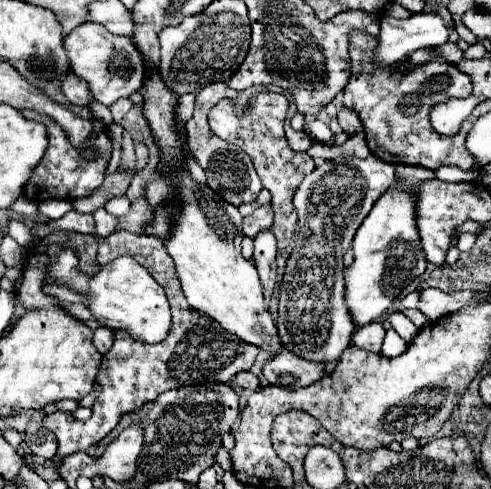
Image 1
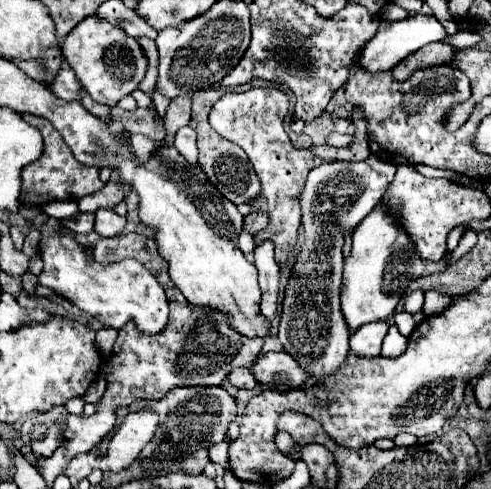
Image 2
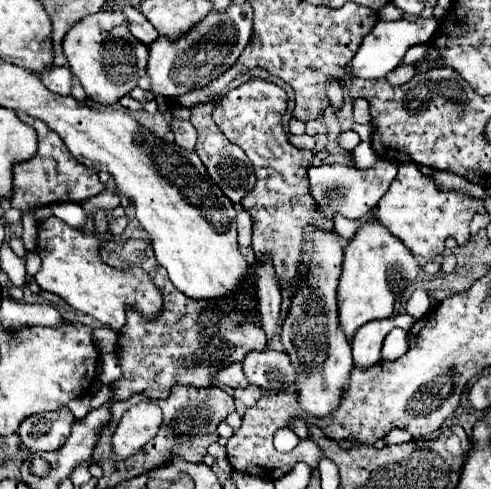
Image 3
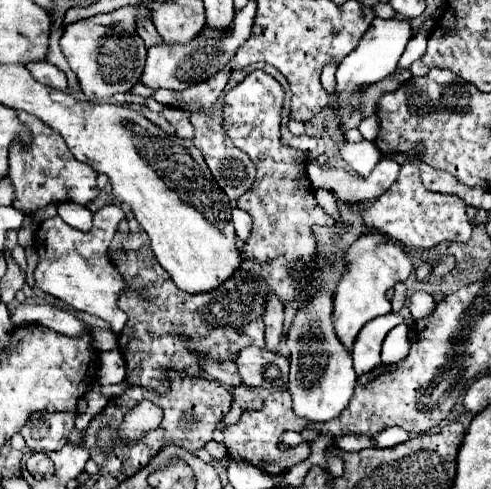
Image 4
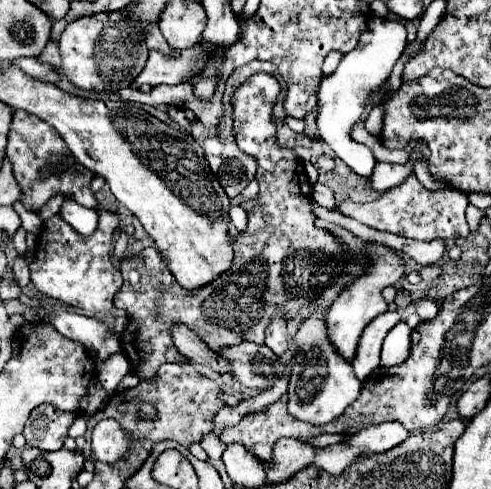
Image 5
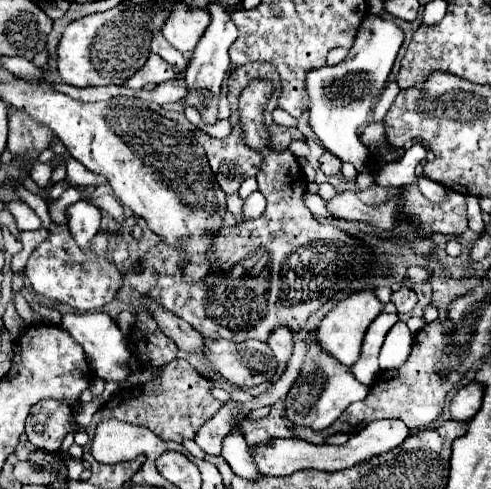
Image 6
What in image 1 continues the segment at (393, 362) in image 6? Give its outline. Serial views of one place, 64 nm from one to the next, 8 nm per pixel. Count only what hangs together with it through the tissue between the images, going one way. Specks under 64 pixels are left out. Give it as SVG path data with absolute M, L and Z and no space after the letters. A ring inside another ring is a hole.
M392 328L386 332L386 338L384 338L384 344L382 344L382 354L388 356L388 358L396 358L400 354L404 354L408 348L406 340L402 340Z

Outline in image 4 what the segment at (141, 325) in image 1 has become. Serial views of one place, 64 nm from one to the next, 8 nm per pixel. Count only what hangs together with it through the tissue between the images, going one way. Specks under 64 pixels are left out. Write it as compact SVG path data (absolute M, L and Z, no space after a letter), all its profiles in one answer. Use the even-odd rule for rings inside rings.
M118 204L104 206L94 214L94 226L90 232L80 232L70 228L60 216L44 220L36 230L34 248L40 256L40 262L34 270L36 286L76 310L88 312L106 320L114 334L120 334L124 328L124 312L118 308L120 294L128 288L122 274L110 264L108 248L116 234L118 222L124 218L124 212Z

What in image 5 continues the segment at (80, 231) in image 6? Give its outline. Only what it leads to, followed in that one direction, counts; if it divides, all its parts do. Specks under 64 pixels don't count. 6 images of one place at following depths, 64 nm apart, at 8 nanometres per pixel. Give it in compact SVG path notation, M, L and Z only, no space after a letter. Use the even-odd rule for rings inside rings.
M64 200L60 216L82 236L90 236L98 224L98 212L92 208L84 208L74 200Z

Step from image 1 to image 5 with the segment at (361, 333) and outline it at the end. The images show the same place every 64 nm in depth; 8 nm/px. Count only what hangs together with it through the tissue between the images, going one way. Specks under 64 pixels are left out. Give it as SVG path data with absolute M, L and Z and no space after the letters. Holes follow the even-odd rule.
M384 312L380 316L376 316L364 328L364 332L360 336L360 344L356 348L356 356L352 360L354 372L356 372L360 382L364 382L376 366L380 366L380 348L382 348L384 336L398 322L400 322L400 314L398 312Z

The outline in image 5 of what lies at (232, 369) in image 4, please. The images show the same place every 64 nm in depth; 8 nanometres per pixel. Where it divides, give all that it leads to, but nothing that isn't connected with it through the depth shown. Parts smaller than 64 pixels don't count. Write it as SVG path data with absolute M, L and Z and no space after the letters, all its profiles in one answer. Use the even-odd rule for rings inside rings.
M178 324L178 326L172 326L170 330L172 330L172 338L174 338L176 348L188 360L204 364L216 374L232 374L232 372L228 372L228 362L220 360L212 350L208 350L208 346L198 338L198 334L192 332L188 326Z

